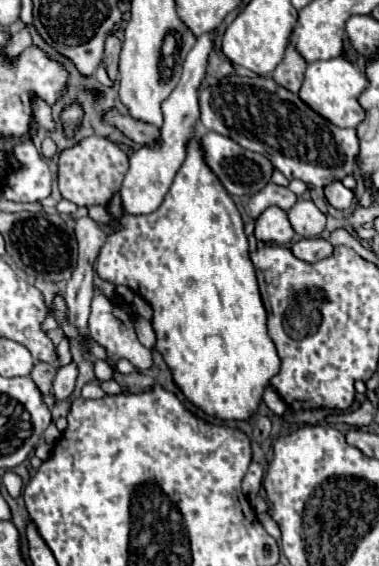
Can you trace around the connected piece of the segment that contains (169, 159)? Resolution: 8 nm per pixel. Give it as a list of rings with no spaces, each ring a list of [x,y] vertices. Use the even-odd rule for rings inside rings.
[[[213,31],[203,33],[197,37],[197,43],[189,51],[185,65],[183,65],[183,75],[179,85],[173,89],[169,99],[163,101],[163,127],[159,129],[161,133],[161,145],[157,149],[151,147],[139,147],[131,157],[129,157],[129,171],[125,175],[125,181],[121,185],[121,207],[127,215],[147,215],[153,213],[161,203],[163,197],[167,195],[177,171],[181,169],[181,163],[185,161],[187,155],[187,145],[197,133],[197,121],[199,121],[199,87],[205,79],[205,69],[209,61],[209,53],[213,51]]]

